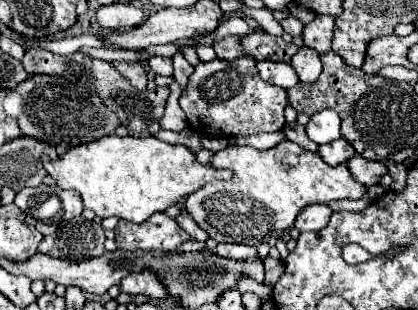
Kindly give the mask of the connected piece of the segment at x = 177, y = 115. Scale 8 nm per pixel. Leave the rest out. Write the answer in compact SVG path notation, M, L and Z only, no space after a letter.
M174 80L168 84L168 88L170 88L170 96L168 96L168 102L166 102L166 114L160 118L160 128L180 132L180 130L186 128L184 112L178 106L178 98L182 94L182 88Z

